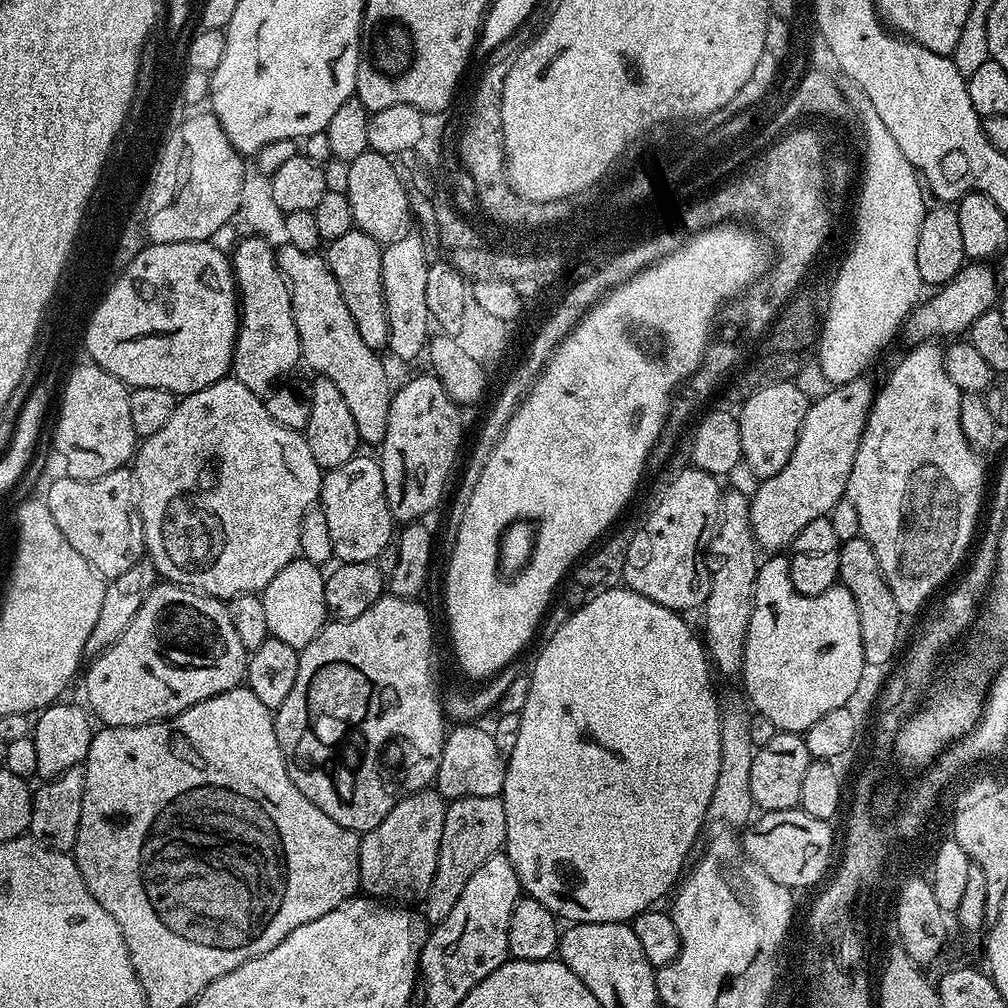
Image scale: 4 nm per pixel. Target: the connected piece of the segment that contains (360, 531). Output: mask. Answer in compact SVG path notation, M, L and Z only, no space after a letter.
M357 454L342 466L329 468L320 482L319 507L324 509L330 525L332 555L339 563L375 562L384 547L394 540L394 521L386 502L386 486L375 455Z

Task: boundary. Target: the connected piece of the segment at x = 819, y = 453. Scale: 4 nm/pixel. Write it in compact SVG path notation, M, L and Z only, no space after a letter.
M861 378L827 390L825 396L809 403L790 462L778 474L759 481L756 493L751 493L750 522L756 543L765 553L780 554L791 549L798 530L814 522L814 518L827 516L839 500L845 499L854 454L858 454L858 442L862 442L872 409L874 384L872 388L867 378Z

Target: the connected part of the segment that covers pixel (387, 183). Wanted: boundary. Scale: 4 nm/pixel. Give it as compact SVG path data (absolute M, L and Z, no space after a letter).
M371 150L358 154L348 165L348 177L342 184L348 193L353 225L370 234L382 246L401 240L410 231L410 211L407 190L395 173L393 161L387 155Z

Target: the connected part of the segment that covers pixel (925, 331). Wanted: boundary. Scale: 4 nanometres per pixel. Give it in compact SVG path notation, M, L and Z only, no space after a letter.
M984 262L965 263L964 267L960 269L960 272L955 276L954 279L948 281L948 283L943 286L937 287L935 291L933 291L936 293L934 293L933 296L929 298L929 300L927 297L927 299L925 299L923 303L921 303L919 307L917 307L915 311L913 311L910 319L907 321L906 333L908 332L908 336L910 339L912 339L912 342L928 342L931 341L933 338L940 338L936 336L952 336L948 338L956 338L959 337L961 334L967 333L969 326L971 326L974 322L974 318L978 318L978 314L986 314L986 310L993 307L993 305L995 305L998 300L998 287L996 288L996 276L994 273L991 272L990 269L988 269L988 267L989 265Z

